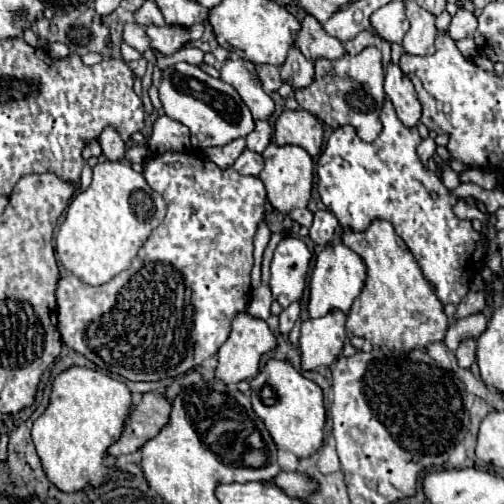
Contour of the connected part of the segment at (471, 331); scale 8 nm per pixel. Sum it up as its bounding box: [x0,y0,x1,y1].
[443,314,487,350]

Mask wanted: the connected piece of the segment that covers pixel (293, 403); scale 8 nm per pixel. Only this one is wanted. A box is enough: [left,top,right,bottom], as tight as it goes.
[249,358,325,458]

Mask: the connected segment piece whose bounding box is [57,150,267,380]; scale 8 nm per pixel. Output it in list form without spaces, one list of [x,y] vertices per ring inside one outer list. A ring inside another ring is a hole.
[[[197,150],[151,154],[143,166],[143,176],[165,198],[165,220],[151,232],[133,264],[111,282],[91,286],[73,274],[61,276],[57,282],[57,328],[65,346],[83,354],[101,370],[127,380],[165,380],[177,378],[199,366],[205,358],[215,356],[217,348],[227,340],[231,318],[247,308],[253,238],[265,218],[267,194],[257,176],[239,174],[231,166],[221,170]]]

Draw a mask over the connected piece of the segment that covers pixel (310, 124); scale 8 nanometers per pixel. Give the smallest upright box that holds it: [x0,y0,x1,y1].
[275,110,323,156]

